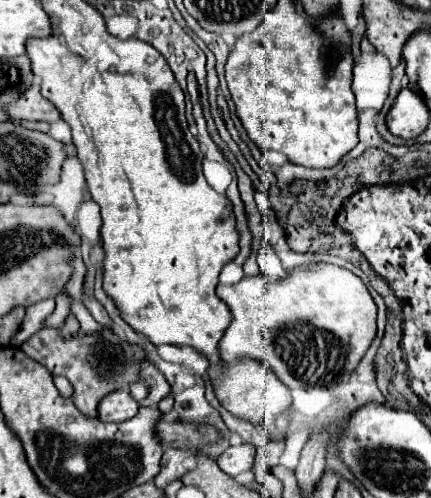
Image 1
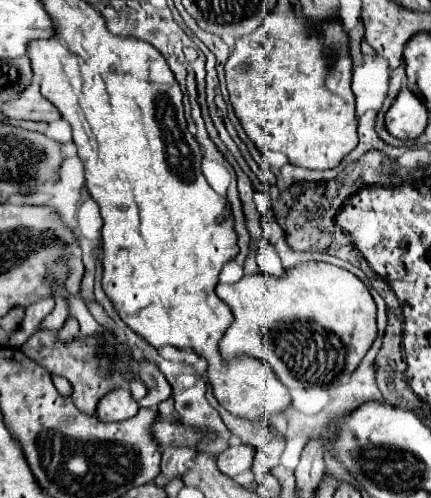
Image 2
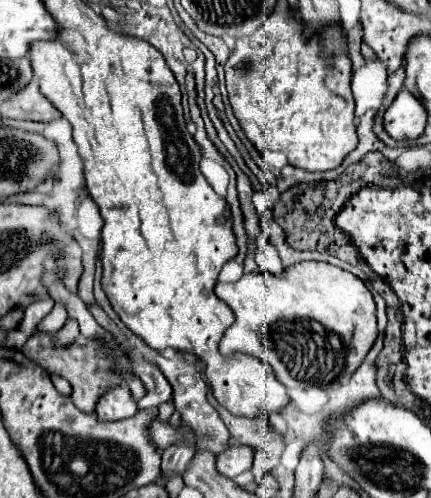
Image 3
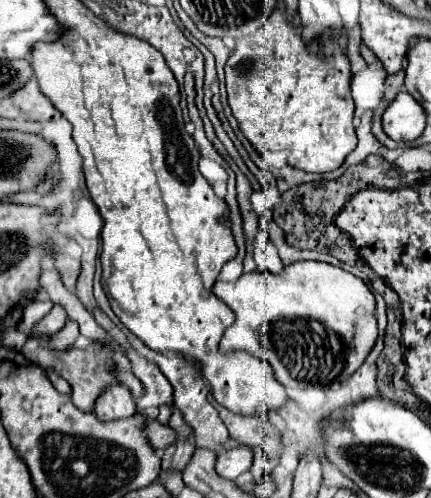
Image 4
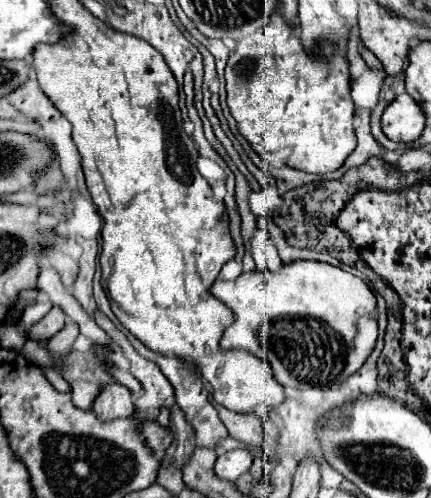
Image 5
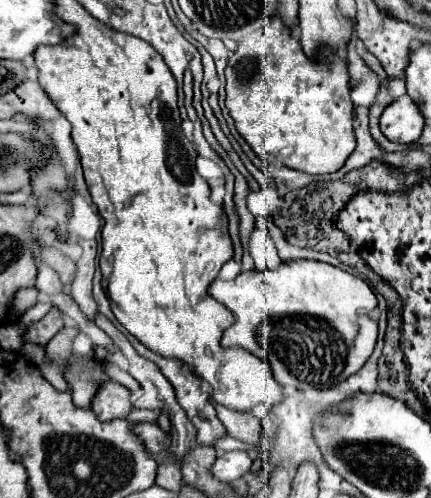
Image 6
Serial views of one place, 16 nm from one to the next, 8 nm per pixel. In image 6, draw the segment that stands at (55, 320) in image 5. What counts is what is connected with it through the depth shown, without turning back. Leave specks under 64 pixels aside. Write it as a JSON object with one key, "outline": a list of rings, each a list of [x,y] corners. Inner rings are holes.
{"outline":[[[54,306],[40,322],[34,322],[28,332],[24,334],[26,342],[34,342],[36,344],[46,344],[60,328],[64,328],[64,314],[58,306]]]}

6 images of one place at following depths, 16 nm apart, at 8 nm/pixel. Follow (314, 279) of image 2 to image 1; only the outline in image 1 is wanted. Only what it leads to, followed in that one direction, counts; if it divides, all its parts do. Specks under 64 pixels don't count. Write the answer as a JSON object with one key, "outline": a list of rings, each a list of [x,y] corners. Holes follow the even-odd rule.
{"outline":[[[314,264],[310,268],[296,268],[288,274],[286,280],[282,282],[268,282],[266,276],[246,276],[242,278],[238,284],[234,286],[222,286],[218,284],[216,288],[216,294],[220,300],[224,300],[230,308],[230,314],[232,314],[232,322],[228,326],[228,330],[224,332],[223,337],[220,340],[220,356],[224,362],[236,362],[236,360],[242,360],[242,358],[252,358],[252,360],[260,360],[264,362],[268,368],[272,368],[272,372],[288,386],[288,388],[314,388],[314,386],[332,386],[332,384],[340,384],[344,378],[348,378],[352,374],[352,370],[356,368],[356,364],[362,360],[362,356],[366,354],[370,342],[374,340],[376,336],[376,304],[368,292],[368,288],[364,286],[364,282],[352,274],[350,270],[346,268],[340,268],[340,266],[332,266],[332,264]]]}

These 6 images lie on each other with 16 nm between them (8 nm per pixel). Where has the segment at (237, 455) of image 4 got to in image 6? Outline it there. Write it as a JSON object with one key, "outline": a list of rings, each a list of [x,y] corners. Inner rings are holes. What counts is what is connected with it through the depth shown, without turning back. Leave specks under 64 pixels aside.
{"outline":[[[232,450],[232,452],[220,452],[214,466],[212,474],[214,478],[222,482],[234,482],[242,474],[246,474],[252,466],[252,458],[248,456],[246,450]]]}

